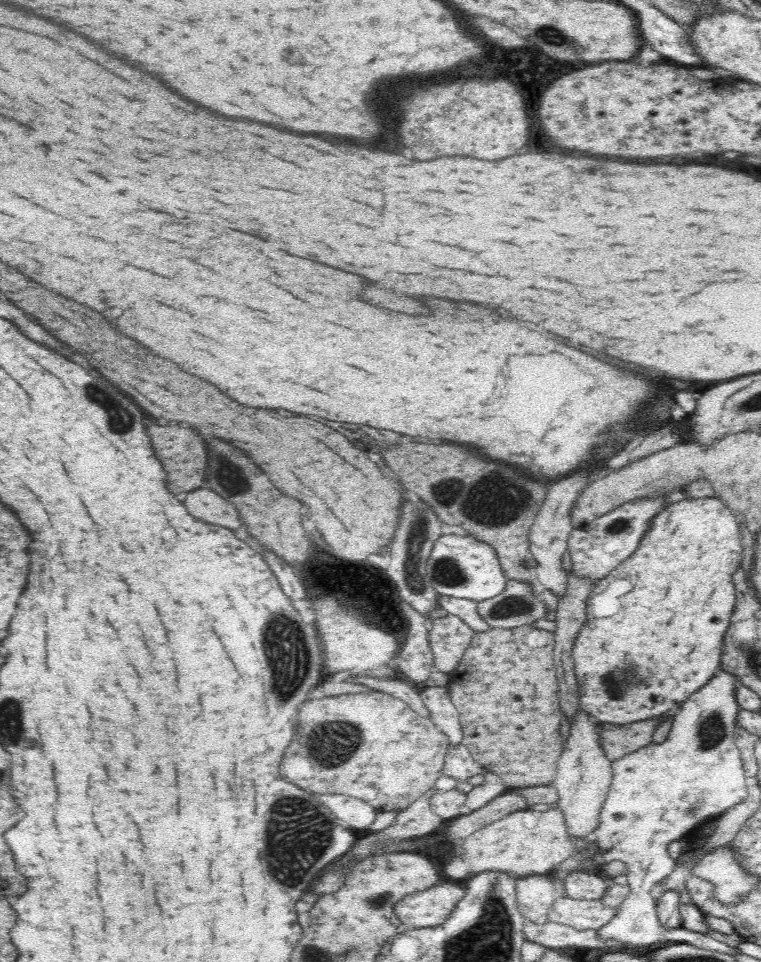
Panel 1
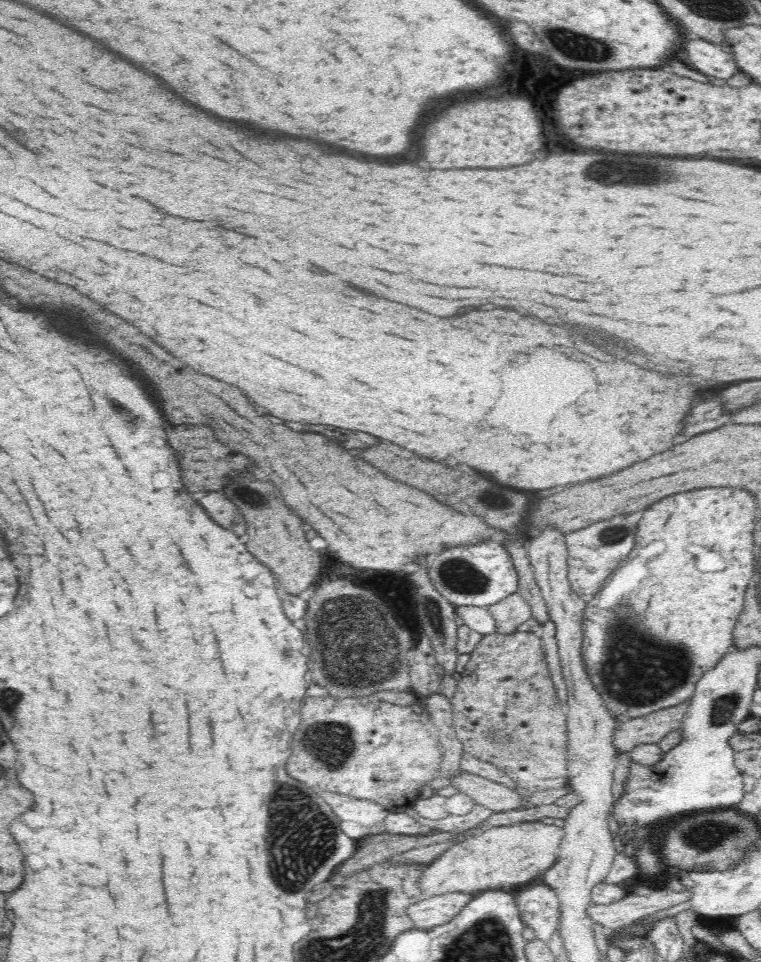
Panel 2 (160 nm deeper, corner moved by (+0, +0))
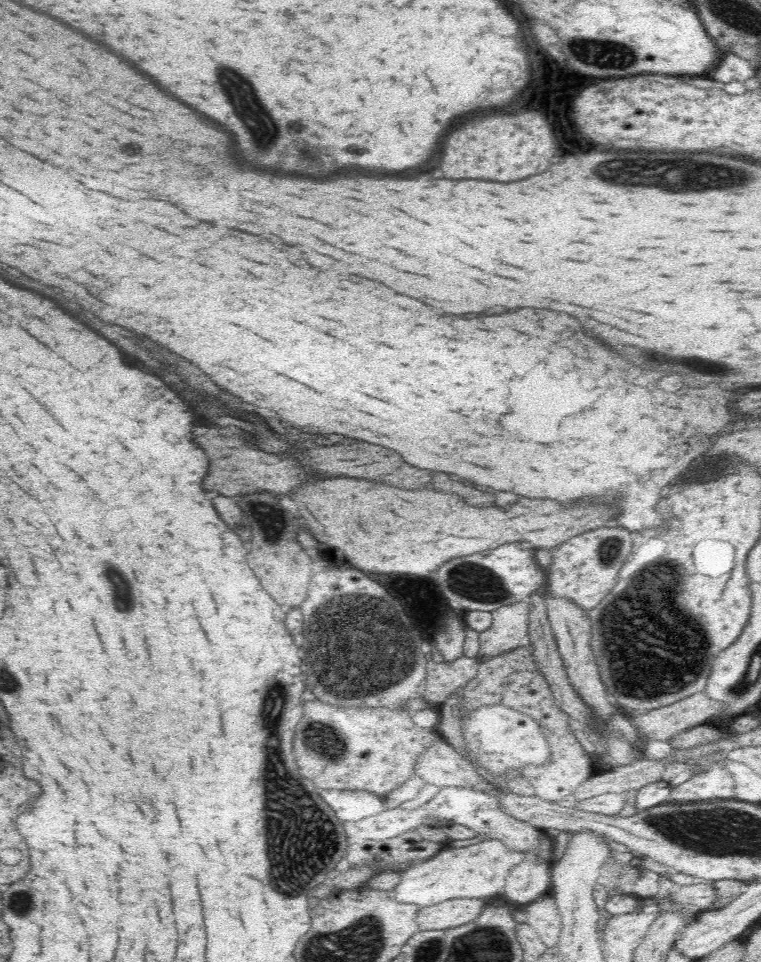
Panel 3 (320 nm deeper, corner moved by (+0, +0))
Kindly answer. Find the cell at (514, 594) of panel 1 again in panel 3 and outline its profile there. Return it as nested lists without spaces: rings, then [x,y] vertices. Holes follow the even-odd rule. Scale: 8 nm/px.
[[[524,602],[502,606],[492,613],[492,626],[479,632],[479,657],[483,660],[522,646],[529,630],[529,612]]]

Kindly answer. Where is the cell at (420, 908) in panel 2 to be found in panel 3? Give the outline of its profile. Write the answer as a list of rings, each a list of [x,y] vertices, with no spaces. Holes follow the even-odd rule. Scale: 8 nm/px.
[[[457,898],[425,907],[417,919],[420,931],[440,931],[468,925],[480,916],[486,901]]]

